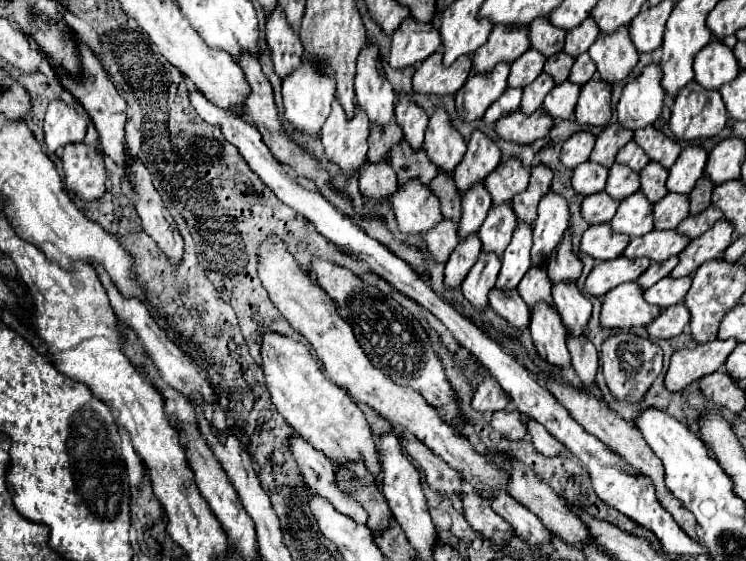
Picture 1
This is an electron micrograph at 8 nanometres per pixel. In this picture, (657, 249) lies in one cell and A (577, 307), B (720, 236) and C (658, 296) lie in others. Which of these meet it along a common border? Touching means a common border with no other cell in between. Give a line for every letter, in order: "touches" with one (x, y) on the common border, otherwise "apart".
A: apart
B: touches (684, 248)
C: apart

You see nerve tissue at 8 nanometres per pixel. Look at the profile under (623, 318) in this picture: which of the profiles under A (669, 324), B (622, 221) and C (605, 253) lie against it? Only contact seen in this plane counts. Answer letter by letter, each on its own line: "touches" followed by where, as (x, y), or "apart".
A: touches (655, 318)
B: apart
C: apart

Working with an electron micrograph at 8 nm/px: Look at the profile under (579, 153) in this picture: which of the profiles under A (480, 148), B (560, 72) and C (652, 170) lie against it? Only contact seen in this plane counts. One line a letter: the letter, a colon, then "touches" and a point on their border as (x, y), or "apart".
A: apart
B: apart
C: apart

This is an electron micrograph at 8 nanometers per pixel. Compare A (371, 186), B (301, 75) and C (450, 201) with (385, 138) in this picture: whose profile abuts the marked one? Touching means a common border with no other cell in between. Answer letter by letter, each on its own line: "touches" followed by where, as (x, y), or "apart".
A: touches (377, 161)
B: apart
C: apart

